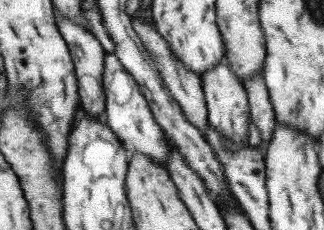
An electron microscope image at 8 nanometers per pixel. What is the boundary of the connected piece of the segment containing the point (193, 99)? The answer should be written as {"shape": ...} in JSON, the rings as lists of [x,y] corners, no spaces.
{"shape":[[[132,16],[131,20],[136,34],[142,38],[144,46],[146,46],[148,52],[151,53],[152,58],[156,60],[164,82],[166,82],[168,88],[171,89],[172,95],[176,97],[176,101],[182,105],[188,121],[192,121],[192,124],[196,125],[196,127],[202,131],[202,134],[206,136],[206,127],[208,127],[210,123],[209,108],[207,106],[202,76],[186,67],[186,65],[178,59],[178,55],[172,51],[172,47],[170,47],[170,43],[168,43],[166,37],[158,31],[158,27],[156,27],[154,23],[152,24],[148,18],[144,18],[144,16]]]}

